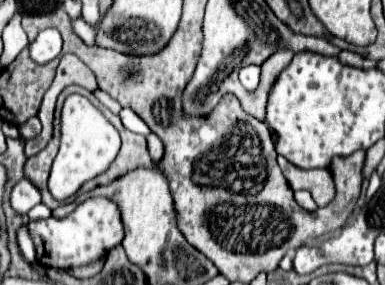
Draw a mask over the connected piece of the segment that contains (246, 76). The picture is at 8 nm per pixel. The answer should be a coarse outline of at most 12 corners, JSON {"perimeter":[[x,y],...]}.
{"perimeter":[[248,65],[240,71],[240,83],[254,91],[260,83],[260,67]]}

